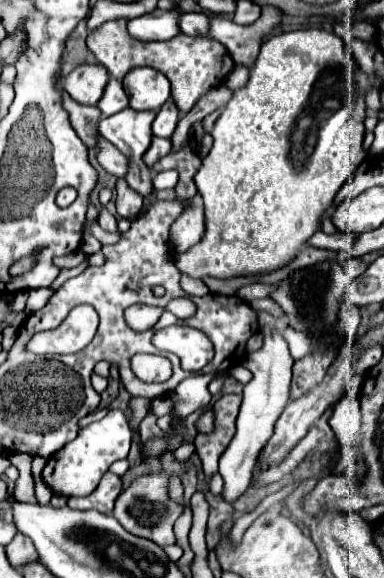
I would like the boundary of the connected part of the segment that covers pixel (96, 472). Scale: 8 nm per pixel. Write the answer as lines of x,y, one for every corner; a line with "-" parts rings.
109,410
109,414
97,422
85,426
73,442
67,442
59,452
53,454
53,468
47,474
47,466
43,470
43,482
51,488
53,494
59,496
89,496
101,476
109,470
115,460
127,458
131,448
131,428
123,410

